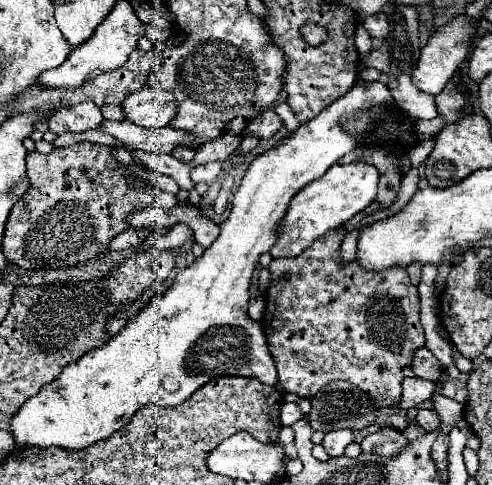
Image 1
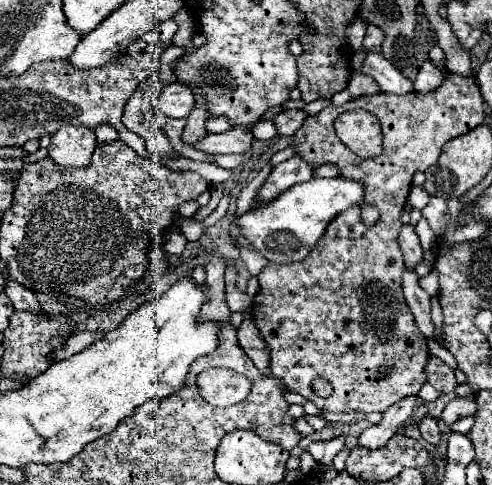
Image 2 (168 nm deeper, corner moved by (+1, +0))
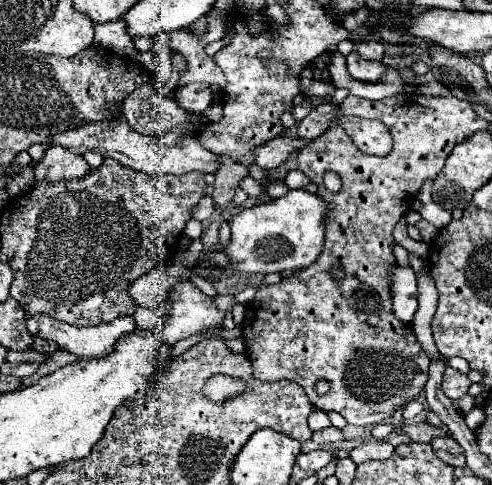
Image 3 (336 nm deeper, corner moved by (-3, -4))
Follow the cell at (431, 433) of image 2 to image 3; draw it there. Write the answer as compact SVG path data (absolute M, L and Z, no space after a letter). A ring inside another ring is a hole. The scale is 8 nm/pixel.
M450 436L446 438L434 438L430 442L430 446L434 448L434 454L444 460L446 464L454 466L454 468L464 468L466 466L466 456L464 456L464 448Z

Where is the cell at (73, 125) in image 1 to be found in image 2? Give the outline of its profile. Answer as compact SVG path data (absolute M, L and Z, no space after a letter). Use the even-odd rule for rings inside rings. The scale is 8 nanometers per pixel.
M70 124L62 126L52 136L52 142L48 146L48 158L62 166L86 166L94 148L94 130L84 128L84 124Z

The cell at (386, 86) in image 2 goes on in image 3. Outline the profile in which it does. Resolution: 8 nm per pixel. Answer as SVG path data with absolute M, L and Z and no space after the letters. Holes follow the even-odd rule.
M350 52L346 56L346 68L348 68L352 78L356 78L356 80L368 80L368 82L376 82L386 72L386 66L382 62L364 60L356 52Z

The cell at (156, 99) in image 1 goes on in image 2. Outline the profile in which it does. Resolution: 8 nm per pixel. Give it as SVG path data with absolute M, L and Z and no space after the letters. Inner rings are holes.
M174 82L162 90L156 102L156 108L164 112L168 118L184 118L190 114L194 104L196 102L194 102L194 94L190 92L190 88L182 86L182 82Z

